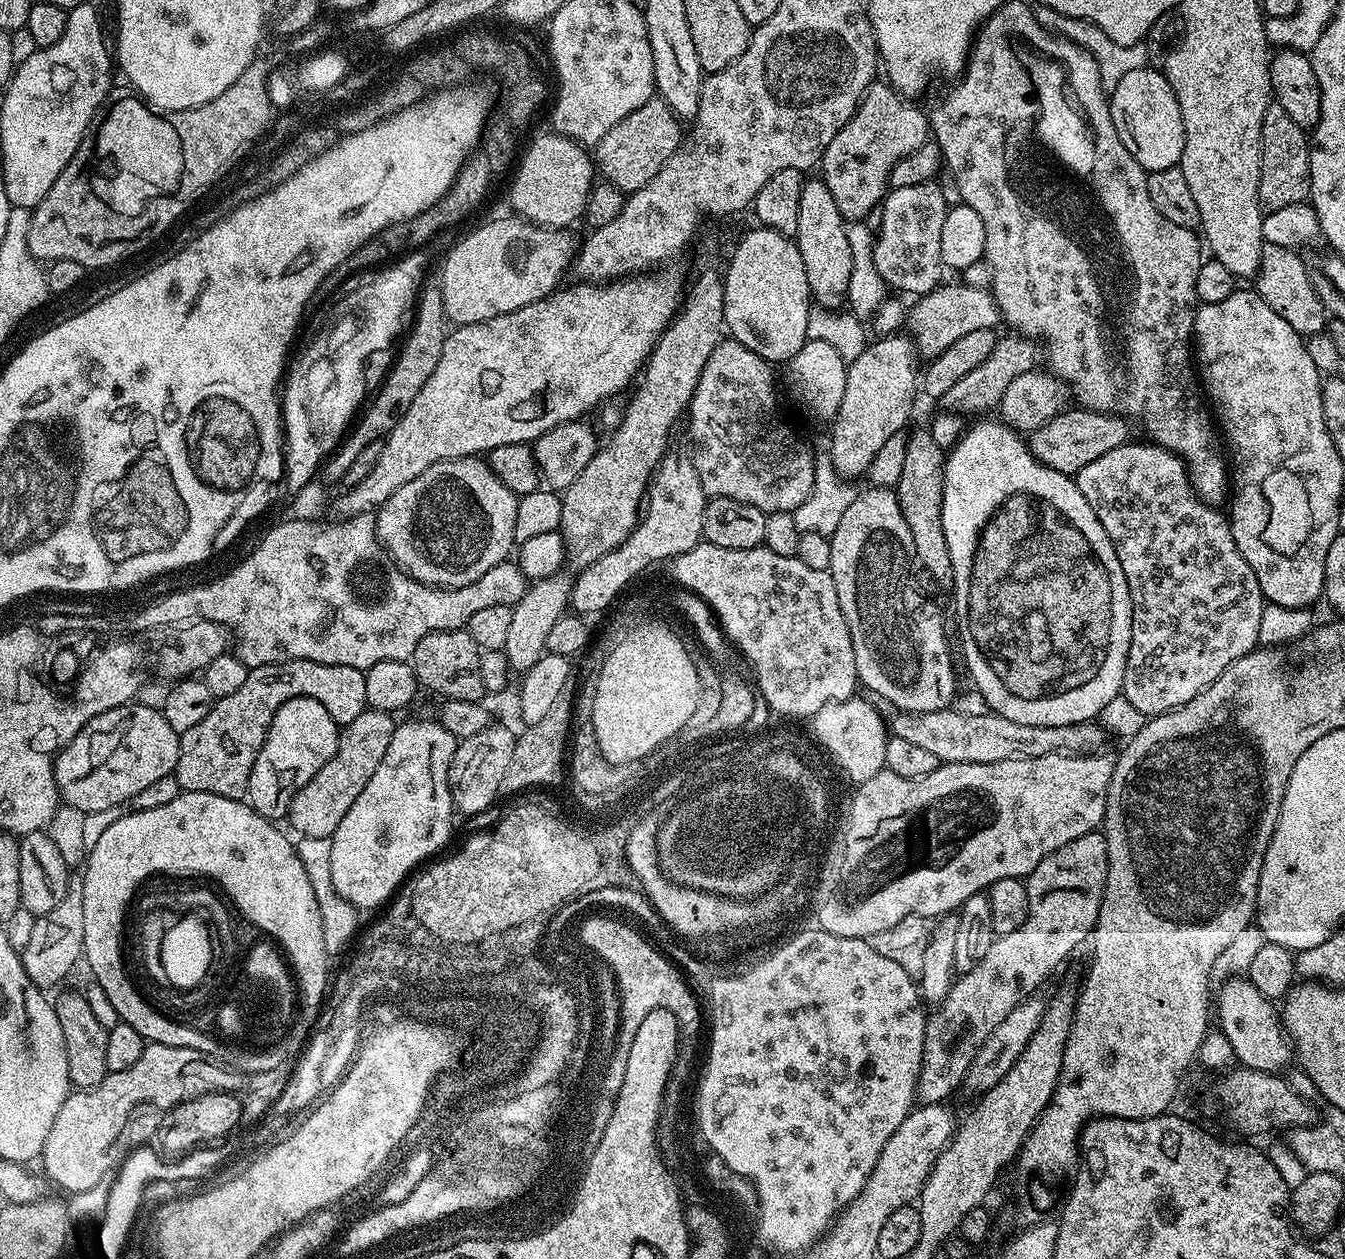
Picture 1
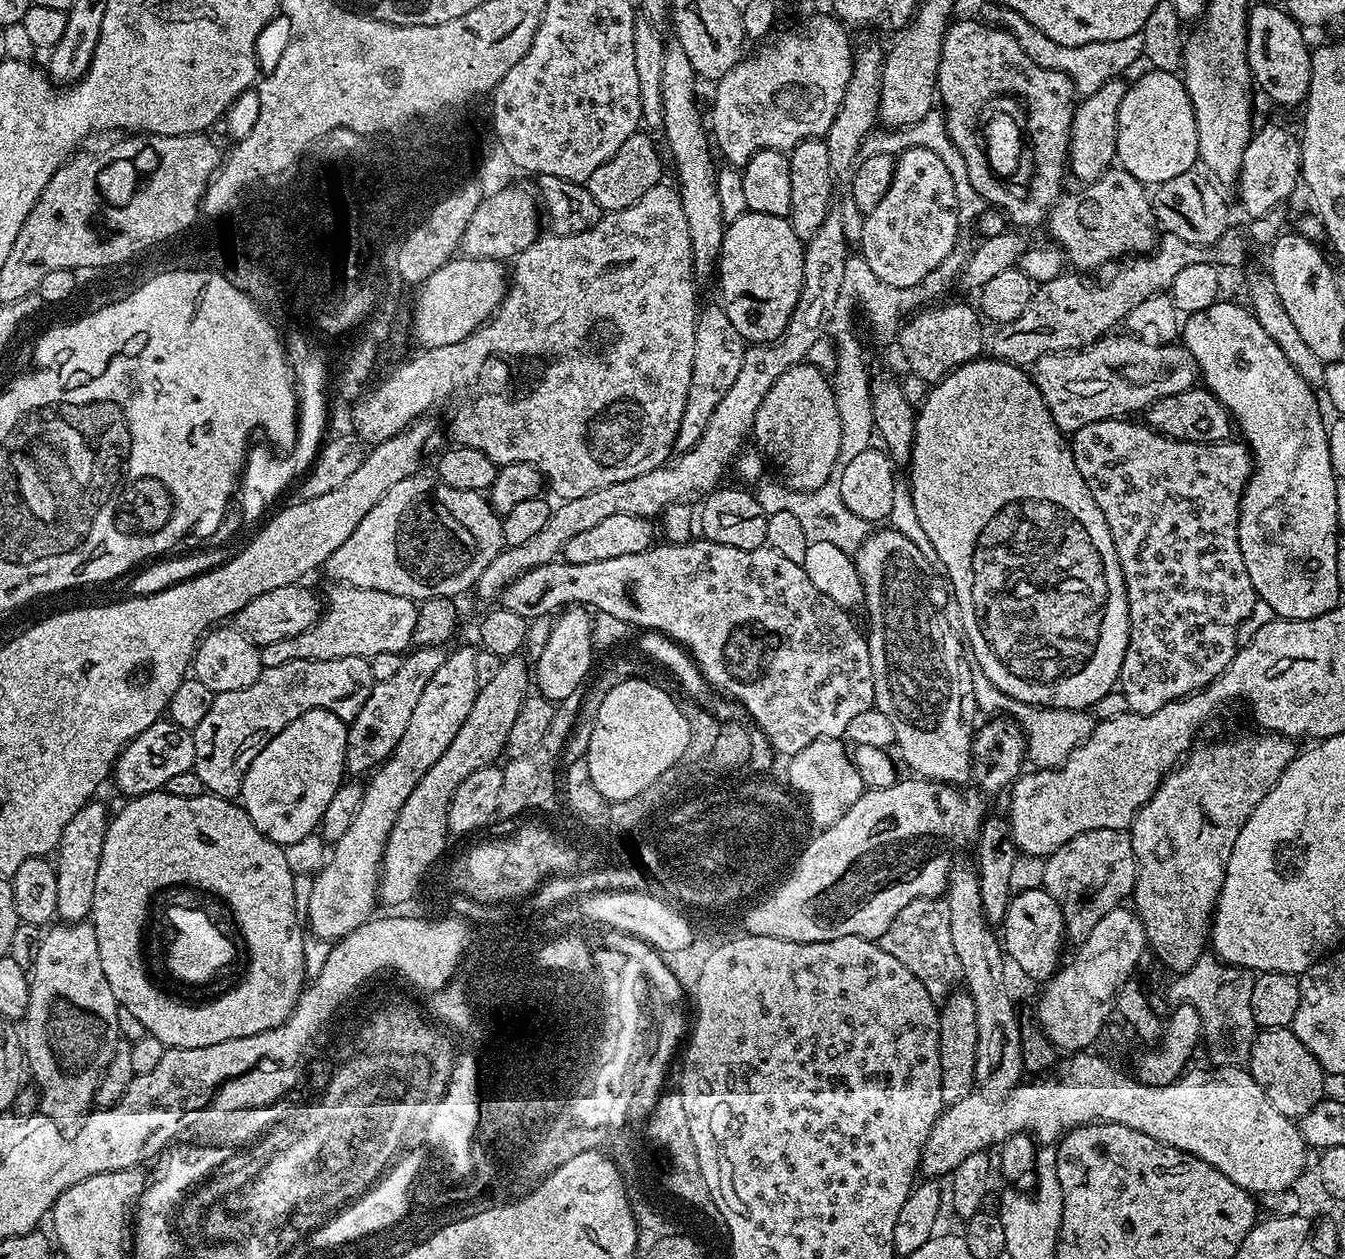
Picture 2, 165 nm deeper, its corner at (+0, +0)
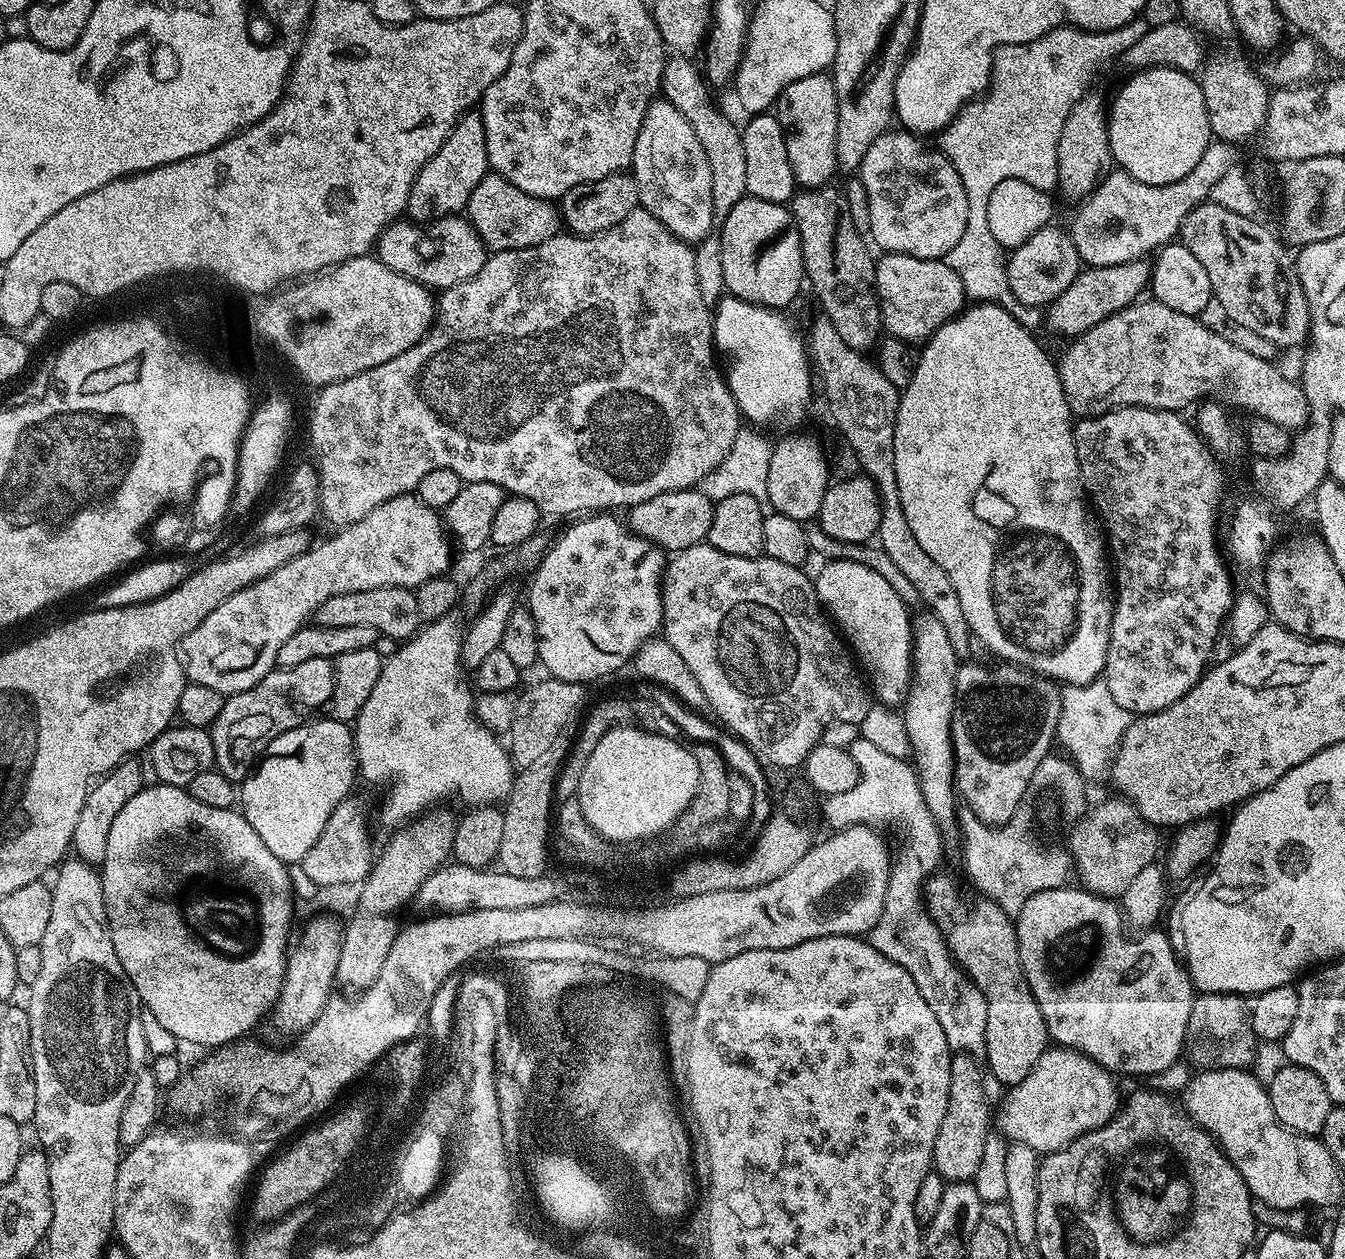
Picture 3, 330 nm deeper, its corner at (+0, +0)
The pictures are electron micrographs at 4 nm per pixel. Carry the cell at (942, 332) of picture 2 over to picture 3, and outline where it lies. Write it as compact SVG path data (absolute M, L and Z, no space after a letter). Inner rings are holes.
M885 252L876 260L876 297L880 303L880 319L882 328L889 336L897 336L916 346L927 341L946 321L960 315L966 304L962 278L950 267L947 259L927 260L926 258L910 258L910 254L894 254Z

